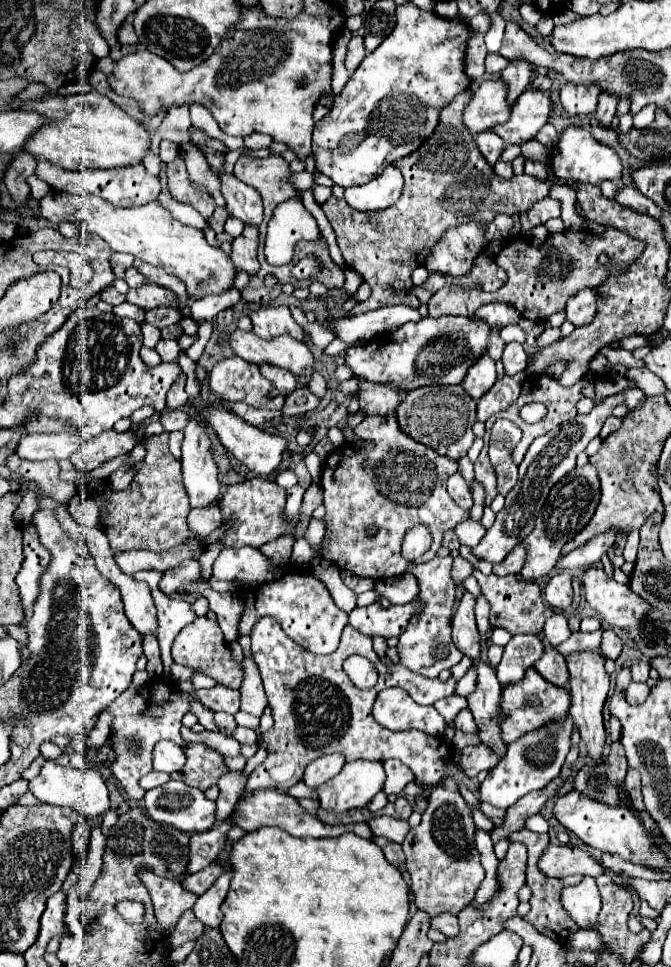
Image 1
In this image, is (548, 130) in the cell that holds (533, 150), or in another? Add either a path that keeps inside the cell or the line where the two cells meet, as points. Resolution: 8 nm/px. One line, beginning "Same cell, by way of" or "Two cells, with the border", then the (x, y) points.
Two cells, with the border (536, 138), (540, 143), (542, 143), (542, 145), (548, 147), (550, 151)

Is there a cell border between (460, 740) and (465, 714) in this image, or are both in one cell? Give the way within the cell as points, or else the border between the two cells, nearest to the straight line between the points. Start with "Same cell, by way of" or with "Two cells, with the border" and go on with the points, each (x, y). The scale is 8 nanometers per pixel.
Two cells, with the border (455, 728), (466, 734), (478, 733)

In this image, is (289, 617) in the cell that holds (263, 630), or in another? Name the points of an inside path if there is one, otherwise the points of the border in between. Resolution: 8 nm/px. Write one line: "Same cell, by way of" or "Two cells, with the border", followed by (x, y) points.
Two cells, with the border (249, 635), (258, 619), (270, 616), (276, 618), (276, 621), (280, 623), (290, 639), (293, 639), (298, 645), (301, 645), (309, 652)

